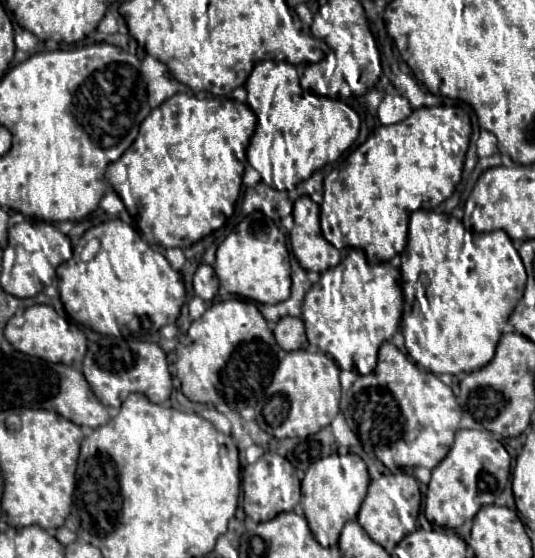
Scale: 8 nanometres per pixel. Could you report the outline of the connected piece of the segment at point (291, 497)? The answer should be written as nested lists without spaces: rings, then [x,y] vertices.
[[[266,452],[258,462],[248,464],[242,472],[242,492],[244,492],[244,512],[254,522],[264,522],[274,518],[280,512],[290,512],[300,502],[300,480],[296,476],[294,466],[274,454]]]

